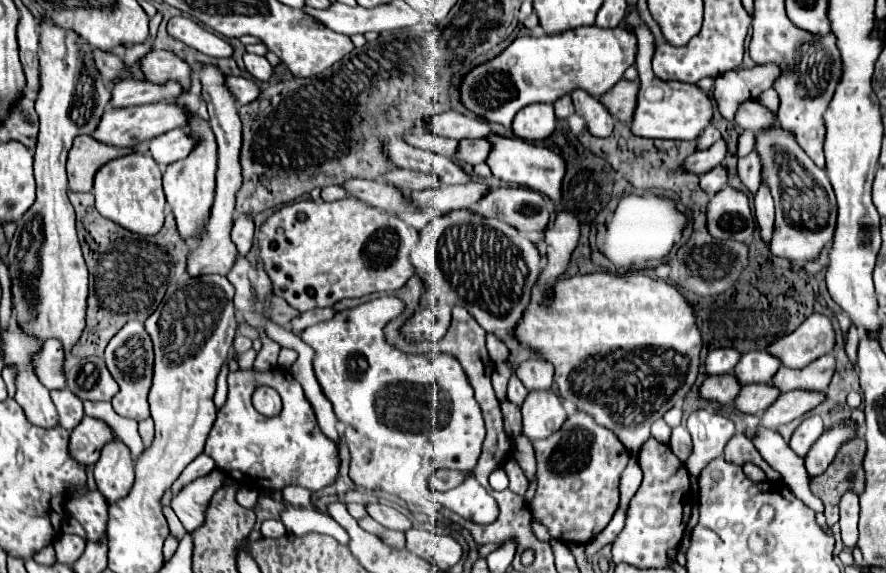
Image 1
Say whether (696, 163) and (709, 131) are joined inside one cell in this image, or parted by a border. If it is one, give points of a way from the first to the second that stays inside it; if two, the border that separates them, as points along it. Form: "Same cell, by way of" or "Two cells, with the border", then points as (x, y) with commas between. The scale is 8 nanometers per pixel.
Two cells, with the border (697, 150), (702, 151), (708, 149), (712, 144), (714, 144), (714, 142), (717, 142), (719, 139), (721, 139)

